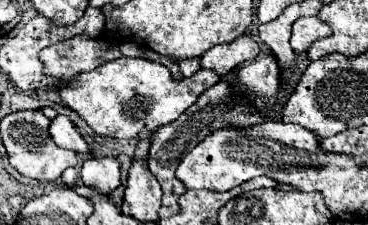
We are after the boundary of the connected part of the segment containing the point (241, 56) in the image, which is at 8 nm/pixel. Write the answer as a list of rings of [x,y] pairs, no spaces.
[[[238,36],[234,42],[212,46],[202,56],[202,68],[226,76],[244,62],[252,62],[258,54],[260,54],[260,44],[256,40],[252,40],[250,36]]]

